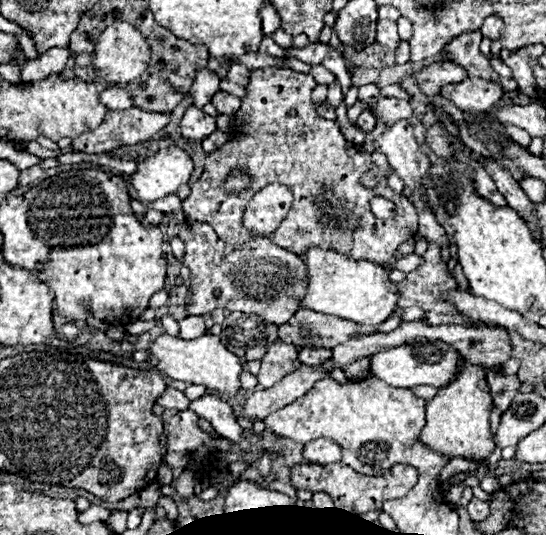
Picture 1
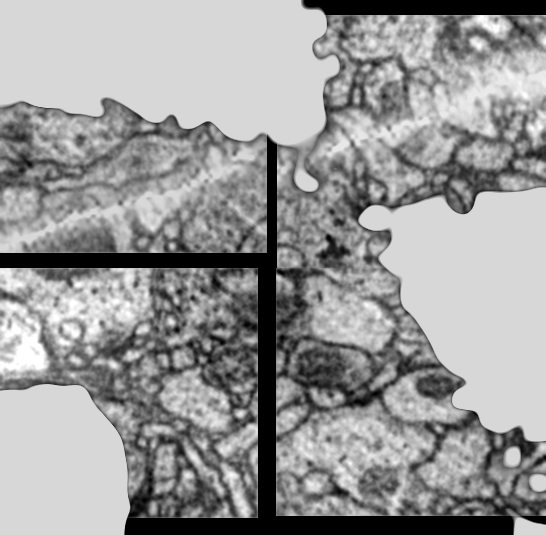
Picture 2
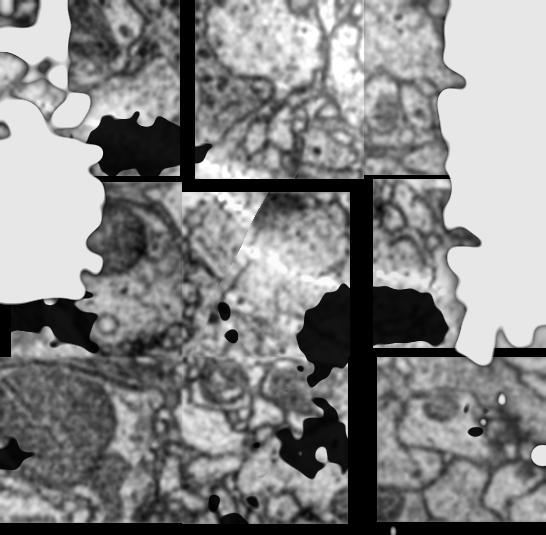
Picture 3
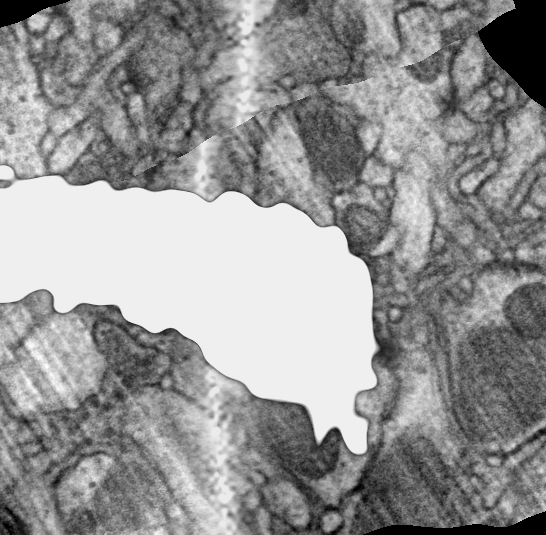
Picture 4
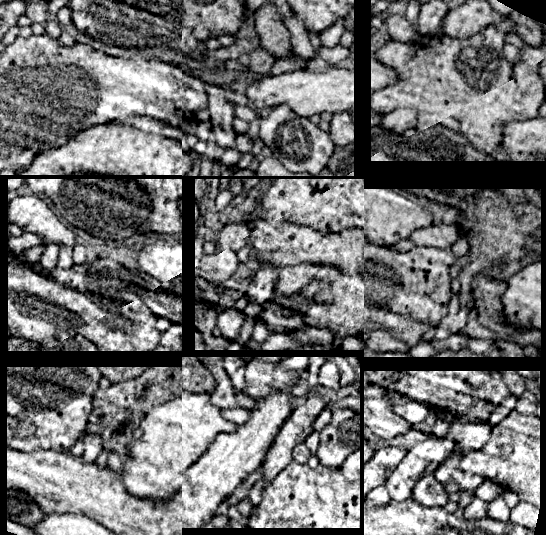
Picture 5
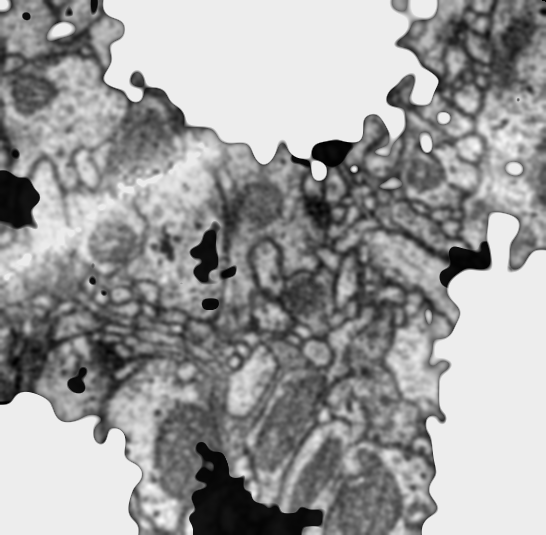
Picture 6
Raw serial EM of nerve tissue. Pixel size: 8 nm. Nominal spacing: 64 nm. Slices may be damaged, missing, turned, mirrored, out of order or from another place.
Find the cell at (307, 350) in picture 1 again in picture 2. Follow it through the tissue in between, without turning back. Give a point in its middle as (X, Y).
(333, 398)

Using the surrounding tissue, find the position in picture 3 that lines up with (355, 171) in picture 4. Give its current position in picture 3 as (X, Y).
(277, 401)

